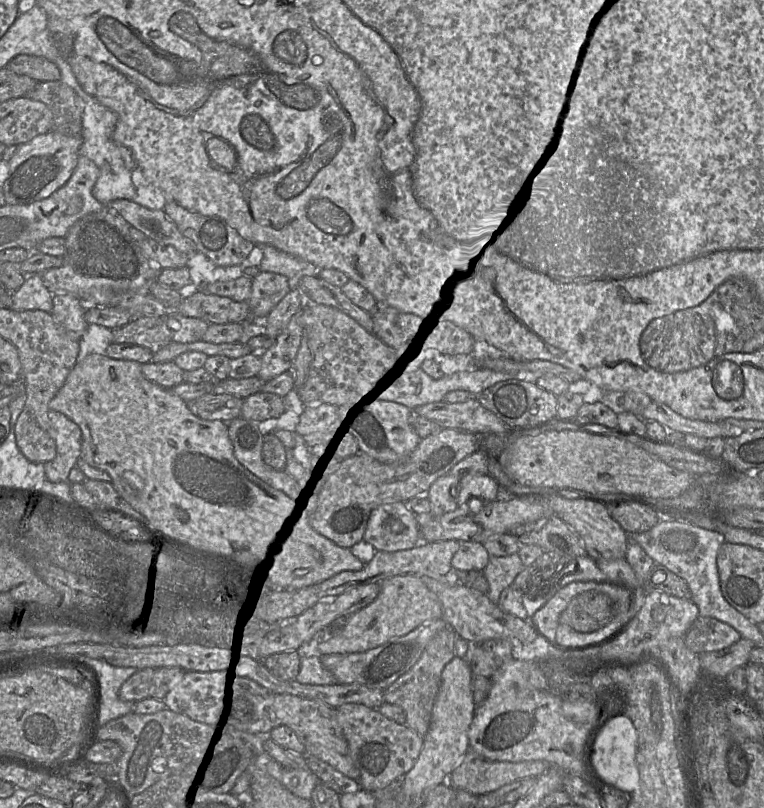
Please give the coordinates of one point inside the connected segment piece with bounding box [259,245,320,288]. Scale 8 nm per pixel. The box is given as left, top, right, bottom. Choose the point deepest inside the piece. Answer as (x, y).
(273, 260)

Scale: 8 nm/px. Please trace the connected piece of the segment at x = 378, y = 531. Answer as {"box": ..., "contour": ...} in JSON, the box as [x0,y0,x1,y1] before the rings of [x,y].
{"box":[363,503,420,551],"contour":[[[406,503],[382,504],[371,512],[363,539],[378,551],[411,549],[420,543],[419,523]]]}

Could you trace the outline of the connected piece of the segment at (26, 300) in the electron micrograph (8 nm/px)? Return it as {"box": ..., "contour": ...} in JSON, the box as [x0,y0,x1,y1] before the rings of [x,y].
{"box":[11,274,53,313],"contour":[[[24,274],[20,288],[11,292],[11,308],[14,310],[39,309],[51,313],[53,293],[44,285],[41,274]]]}

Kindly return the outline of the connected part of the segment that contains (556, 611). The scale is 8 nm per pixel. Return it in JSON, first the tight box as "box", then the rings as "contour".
{"box":[532,581,610,649],"contour":[[[577,581],[571,582],[556,591],[546,604],[542,606],[532,617],[532,624],[538,631],[539,635],[546,637],[551,642],[554,642],[565,649],[578,649],[597,644],[597,642],[591,643],[590,645],[586,645],[586,642],[557,642],[557,630],[559,620],[561,619],[561,613],[563,612],[563,608],[567,602],[567,597],[577,592],[588,594],[589,589],[599,588],[601,587],[601,584],[610,584],[610,582]]]}

